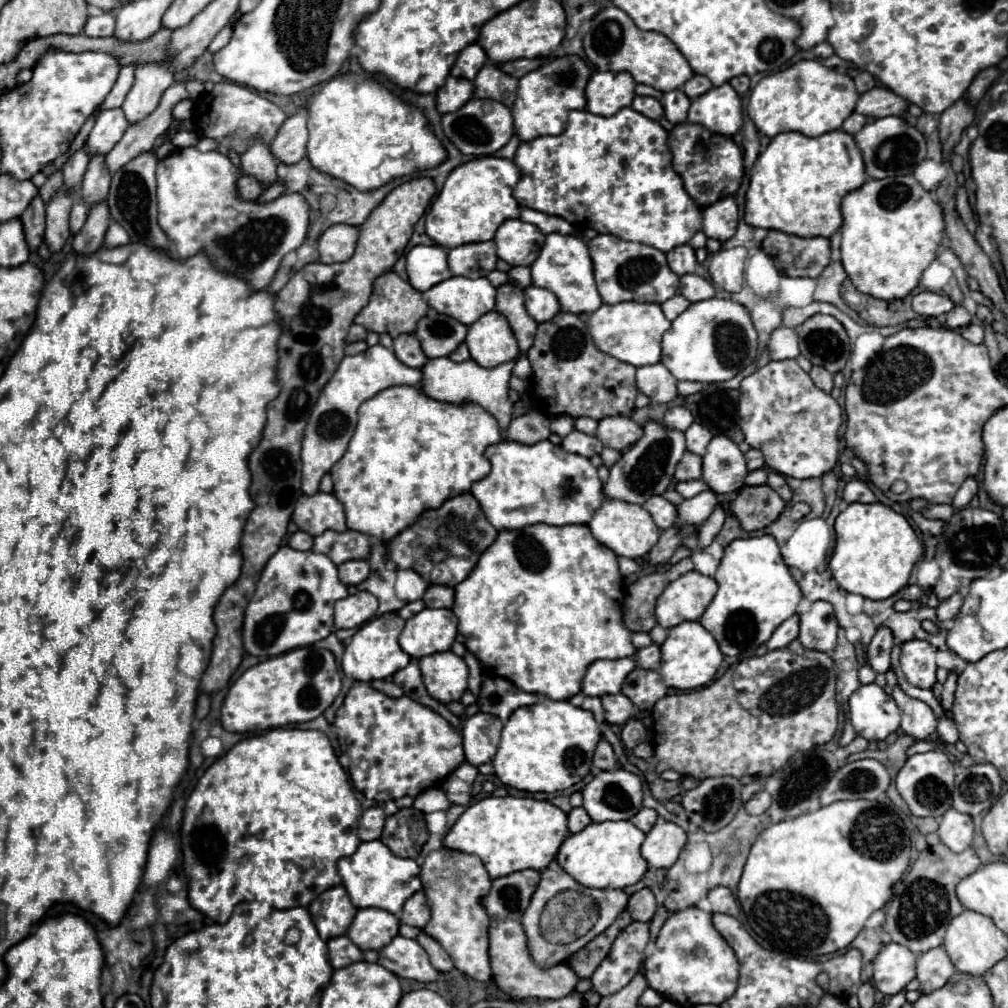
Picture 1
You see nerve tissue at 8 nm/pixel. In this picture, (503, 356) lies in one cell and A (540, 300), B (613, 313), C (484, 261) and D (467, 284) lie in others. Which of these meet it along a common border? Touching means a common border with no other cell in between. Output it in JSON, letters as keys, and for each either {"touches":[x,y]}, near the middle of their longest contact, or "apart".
{"A":"apart","B":"apart","C":"apart","D":{"touches":[480,317]}}

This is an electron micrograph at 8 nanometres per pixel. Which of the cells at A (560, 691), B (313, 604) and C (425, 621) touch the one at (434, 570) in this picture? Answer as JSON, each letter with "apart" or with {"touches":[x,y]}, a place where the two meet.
{"A":{"touches":[477,561]},"B":"apart","C":"apart"}

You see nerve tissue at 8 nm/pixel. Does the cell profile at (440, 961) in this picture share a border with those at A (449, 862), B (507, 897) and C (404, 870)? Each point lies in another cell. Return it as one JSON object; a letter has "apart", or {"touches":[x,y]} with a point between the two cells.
{"A":{"touches":[441,947]},"B":"apart","C":"apart"}

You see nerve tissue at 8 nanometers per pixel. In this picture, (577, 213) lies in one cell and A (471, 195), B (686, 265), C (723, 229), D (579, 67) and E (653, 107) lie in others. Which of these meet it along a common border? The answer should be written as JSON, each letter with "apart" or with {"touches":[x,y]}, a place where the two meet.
{"A":{"touches":[516,183]},"B":{"touches":[677,245]},"C":{"touches":[702,218]},"D":{"touches":[567,116]},"E":{"touches":[639,112]}}

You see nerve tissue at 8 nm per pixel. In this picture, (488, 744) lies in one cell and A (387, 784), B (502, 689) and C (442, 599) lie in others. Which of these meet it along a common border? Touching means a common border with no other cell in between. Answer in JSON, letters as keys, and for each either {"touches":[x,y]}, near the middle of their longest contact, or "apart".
{"A":{"touches":[462,745]},"B":{"touches":[493,715]},"C":"apart"}

